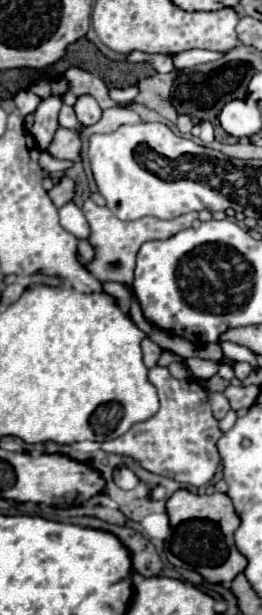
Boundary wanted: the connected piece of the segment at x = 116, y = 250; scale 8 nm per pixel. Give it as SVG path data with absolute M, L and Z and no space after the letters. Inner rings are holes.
M90 198L84 202L82 212L84 212L84 216L90 224L88 242L92 244L94 254L96 254L94 260L86 264L88 272L94 278L98 278L100 282L120 282L120 284L126 284L126 286L132 286L136 254L138 254L138 250L144 242L148 242L148 240L168 240L170 236L190 228L192 222L198 218L198 212L188 212L188 214L184 214L180 218L174 218L174 220L158 220L158 218L146 216L146 218L140 218L140 220L134 220L134 222L124 222L124 220L116 218L110 212L110 208L98 206ZM114 262L120 262L120 268L112 268Z

